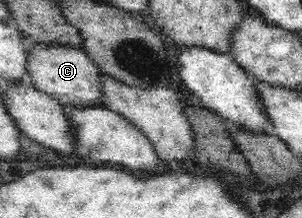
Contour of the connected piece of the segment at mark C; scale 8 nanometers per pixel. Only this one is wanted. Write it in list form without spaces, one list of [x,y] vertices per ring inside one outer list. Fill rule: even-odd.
[[[35,45],[27,59],[27,69],[31,75],[31,85],[55,98],[64,108],[83,108],[84,105],[104,107],[100,93],[101,70],[82,49],[71,47],[53,47],[53,45]]]

